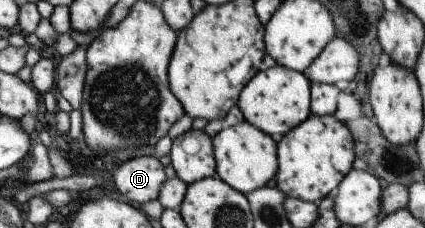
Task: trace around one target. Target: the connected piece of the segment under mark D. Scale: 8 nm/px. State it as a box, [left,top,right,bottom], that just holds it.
[109,152,166,205]

